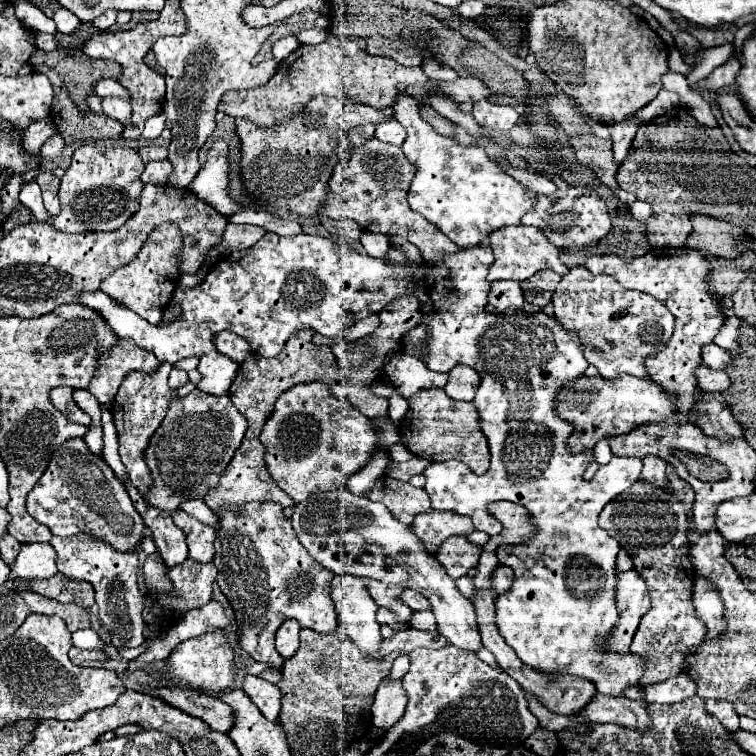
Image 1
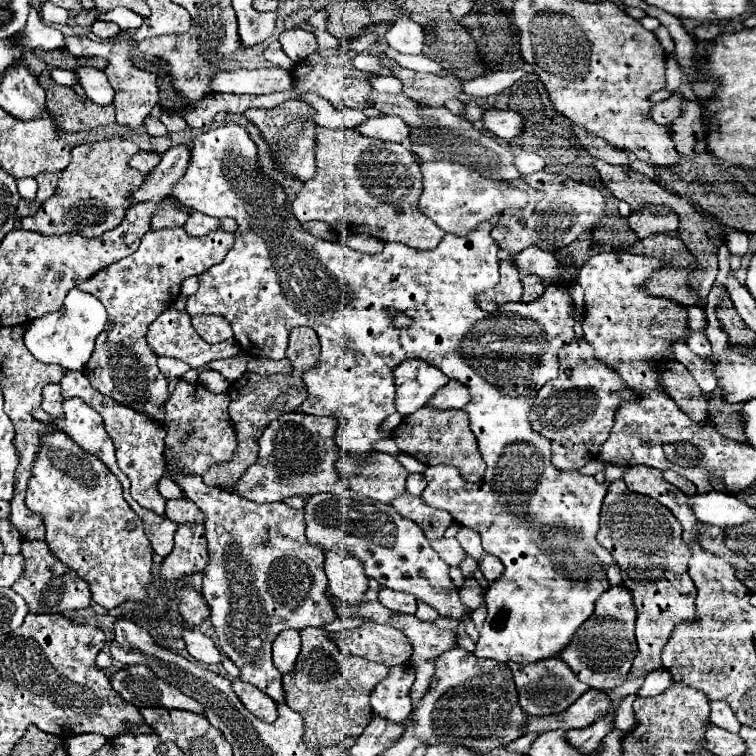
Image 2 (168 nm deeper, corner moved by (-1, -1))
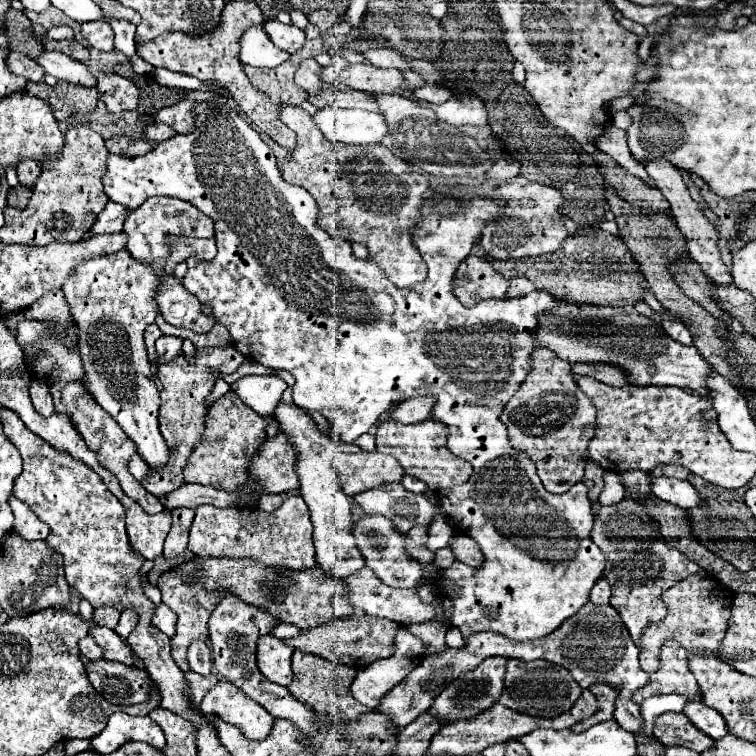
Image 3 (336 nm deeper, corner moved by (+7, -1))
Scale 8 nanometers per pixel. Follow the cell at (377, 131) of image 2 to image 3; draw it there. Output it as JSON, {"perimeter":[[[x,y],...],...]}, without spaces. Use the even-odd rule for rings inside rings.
{"perimeter":[[[324,107],[312,115],[318,129],[330,139],[350,145],[378,143],[386,135],[384,117],[364,109]]]}

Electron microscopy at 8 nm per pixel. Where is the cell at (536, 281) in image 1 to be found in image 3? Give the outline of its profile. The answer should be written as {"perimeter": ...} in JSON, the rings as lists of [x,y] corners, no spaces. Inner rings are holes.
{"perimeter":[[[514,277],[514,279],[510,279],[508,291],[506,291],[506,299],[524,297],[524,295],[528,295],[530,291],[534,291],[534,285],[532,285],[528,279],[524,279],[524,277]]]}

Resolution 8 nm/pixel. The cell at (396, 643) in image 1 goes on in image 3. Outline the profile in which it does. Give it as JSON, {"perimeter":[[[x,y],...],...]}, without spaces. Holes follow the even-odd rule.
{"perimeter":[[[354,613],[354,615],[346,615],[346,617],[336,617],[320,627],[302,631],[296,637],[284,639],[284,643],[288,643],[290,647],[302,651],[302,653],[310,653],[322,659],[328,659],[332,663],[344,663],[348,667],[356,667],[362,669],[366,665],[370,665],[376,659],[386,659],[390,657],[394,651],[394,637],[398,633],[400,625],[380,619],[380,617],[370,617],[364,613]]]}

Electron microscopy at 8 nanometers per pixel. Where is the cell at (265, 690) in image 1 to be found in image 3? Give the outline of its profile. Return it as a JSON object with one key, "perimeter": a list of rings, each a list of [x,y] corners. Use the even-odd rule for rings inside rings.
{"perimeter":[[[218,681],[200,703],[204,715],[218,715],[230,725],[238,727],[248,739],[266,739],[272,731],[274,717],[256,701],[246,697],[236,685]]]}

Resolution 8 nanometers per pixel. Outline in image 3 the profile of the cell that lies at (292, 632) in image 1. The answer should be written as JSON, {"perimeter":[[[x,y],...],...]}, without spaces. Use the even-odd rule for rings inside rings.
{"perimeter":[[[262,635],[256,647],[256,663],[258,663],[260,673],[268,681],[288,687],[294,677],[290,669],[292,653],[294,649],[288,647],[282,639],[276,639],[272,635]]]}

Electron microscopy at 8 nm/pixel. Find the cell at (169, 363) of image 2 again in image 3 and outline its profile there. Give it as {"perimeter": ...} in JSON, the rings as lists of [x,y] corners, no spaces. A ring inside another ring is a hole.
{"perimeter":[[[162,335],[160,339],[156,339],[156,351],[158,351],[158,355],[160,355],[160,361],[158,361],[156,365],[152,365],[154,371],[156,371],[162,363],[172,361],[172,359],[182,351],[182,339]]]}

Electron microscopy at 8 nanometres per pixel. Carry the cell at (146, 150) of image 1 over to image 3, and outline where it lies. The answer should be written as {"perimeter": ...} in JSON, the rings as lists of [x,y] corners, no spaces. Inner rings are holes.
{"perimeter":[[[150,123],[150,125],[144,127],[144,137],[150,143],[160,143],[160,141],[166,141],[174,135],[176,135],[176,131],[172,131],[172,127],[168,127],[164,123]]]}

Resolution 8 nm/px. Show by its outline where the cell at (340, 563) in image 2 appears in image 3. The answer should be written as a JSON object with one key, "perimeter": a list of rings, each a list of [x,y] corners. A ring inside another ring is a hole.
{"perimeter":[[[280,401],[274,409],[274,419],[278,421],[280,431],[286,435],[288,443],[296,451],[296,473],[300,479],[300,495],[308,505],[310,519],[314,525],[314,545],[316,545],[316,563],[324,569],[328,577],[348,577],[350,573],[362,569],[364,555],[356,547],[356,539],[352,535],[352,499],[340,491],[340,483],[336,483],[336,471],[332,461],[340,455],[338,443],[324,435],[314,419],[300,409],[298,405],[288,405]]]}

